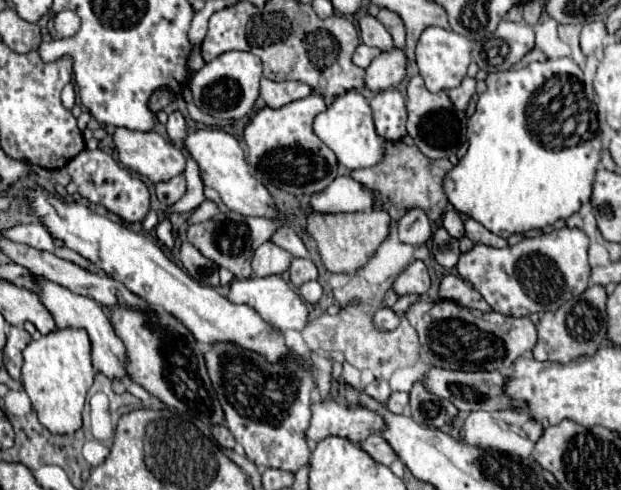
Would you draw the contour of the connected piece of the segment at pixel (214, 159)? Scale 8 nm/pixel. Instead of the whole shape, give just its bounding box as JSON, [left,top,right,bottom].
[167,111,277,217]

